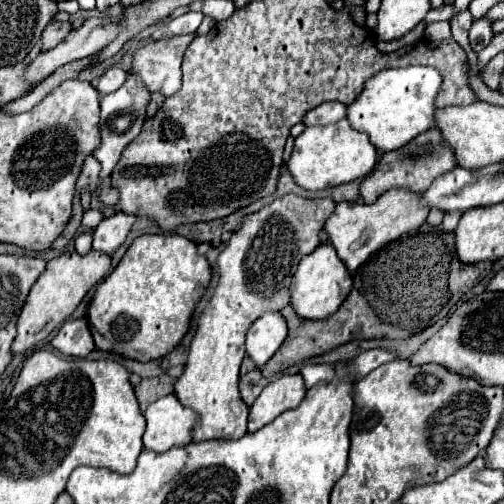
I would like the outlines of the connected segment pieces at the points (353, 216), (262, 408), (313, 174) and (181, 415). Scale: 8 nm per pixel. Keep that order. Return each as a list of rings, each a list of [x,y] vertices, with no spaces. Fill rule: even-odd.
[[[391,188],[375,204],[363,202],[339,202],[335,212],[325,224],[329,242],[335,246],[337,256],[345,262],[349,272],[355,272],[377,248],[401,238],[403,234],[417,230],[427,220],[429,208],[421,204],[421,194],[409,188]]]
[[[283,374],[281,378],[269,382],[251,406],[249,432],[263,428],[285,410],[297,408],[305,398],[305,392],[307,388],[301,374]]]
[[[339,120],[329,126],[305,128],[295,138],[295,148],[287,162],[287,168],[293,180],[301,188],[317,192],[317,190],[353,182],[357,178],[365,178],[373,170],[375,160],[377,160],[377,150],[371,144],[371,140],[363,132],[353,130],[347,120]]]
[[[167,394],[153,402],[147,412],[147,430],[143,434],[143,446],[153,452],[165,452],[173,446],[185,446],[191,442],[193,428],[199,422],[197,412],[185,408],[175,394]]]

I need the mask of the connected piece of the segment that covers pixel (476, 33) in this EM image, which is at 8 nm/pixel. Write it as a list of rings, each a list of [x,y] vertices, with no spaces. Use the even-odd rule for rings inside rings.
[[[481,16],[479,20],[473,20],[471,30],[469,30],[469,44],[475,52],[481,52],[481,48],[485,48],[493,38],[491,32],[491,20],[485,16]]]

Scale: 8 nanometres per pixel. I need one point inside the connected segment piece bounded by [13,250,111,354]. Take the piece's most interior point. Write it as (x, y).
(58, 291)

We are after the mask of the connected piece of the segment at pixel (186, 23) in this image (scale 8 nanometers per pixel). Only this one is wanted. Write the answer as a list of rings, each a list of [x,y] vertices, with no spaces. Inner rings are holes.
[[[187,12],[183,16],[177,16],[175,20],[171,20],[161,30],[157,30],[153,34],[153,40],[161,40],[163,34],[171,34],[171,36],[177,36],[177,34],[193,34],[201,26],[201,22],[203,22],[203,14],[201,12]]]

